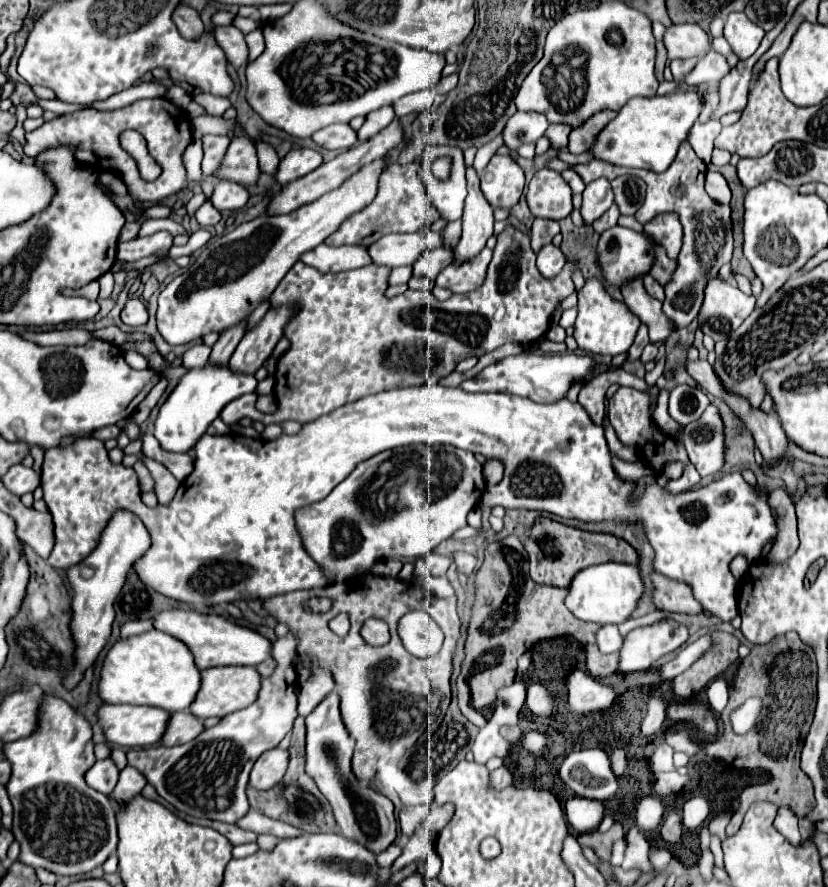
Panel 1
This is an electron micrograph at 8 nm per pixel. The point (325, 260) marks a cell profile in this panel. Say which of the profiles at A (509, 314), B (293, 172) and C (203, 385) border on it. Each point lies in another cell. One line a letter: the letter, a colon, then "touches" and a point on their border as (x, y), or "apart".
A: touches (332, 271)
B: apart
C: apart

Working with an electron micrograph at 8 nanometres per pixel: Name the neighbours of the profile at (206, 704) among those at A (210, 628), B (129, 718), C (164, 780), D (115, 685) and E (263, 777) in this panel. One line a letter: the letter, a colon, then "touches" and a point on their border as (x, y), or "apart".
A: touches (209, 667)
B: apart
C: touches (249, 703)
D: touches (197, 689)
E: apart

